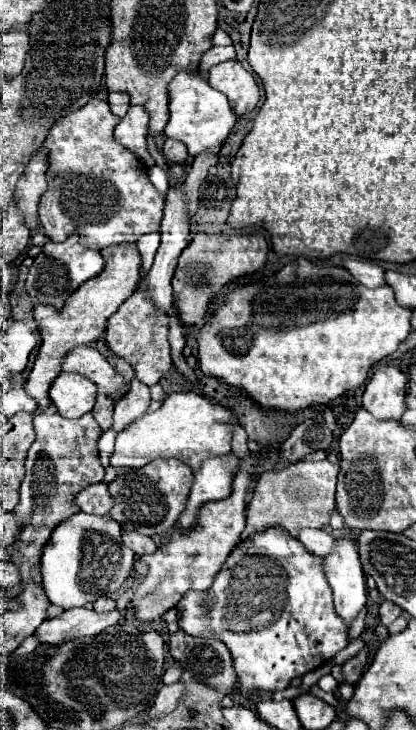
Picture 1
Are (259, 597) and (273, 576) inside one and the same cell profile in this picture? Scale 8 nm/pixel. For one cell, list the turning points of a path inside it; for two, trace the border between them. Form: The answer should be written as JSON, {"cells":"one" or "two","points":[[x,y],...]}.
{"cells":"one","points":[[271,589]]}

